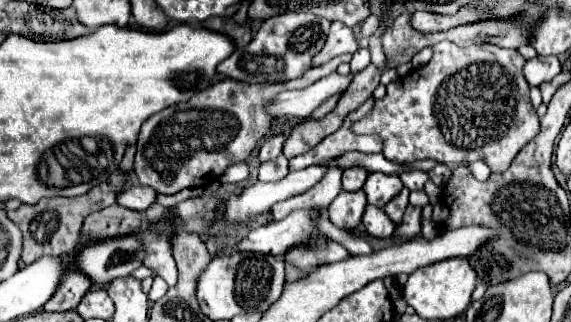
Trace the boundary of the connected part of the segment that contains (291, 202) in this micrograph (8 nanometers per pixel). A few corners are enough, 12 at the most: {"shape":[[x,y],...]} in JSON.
{"shape":[[334,165],[302,195],[272,207],[274,219],[296,209],[324,211],[342,191]]}

